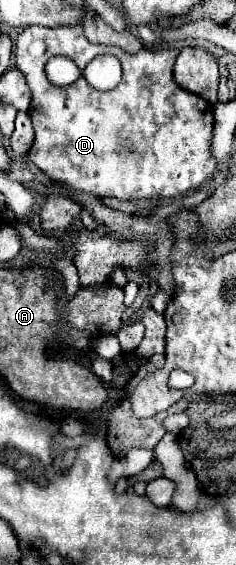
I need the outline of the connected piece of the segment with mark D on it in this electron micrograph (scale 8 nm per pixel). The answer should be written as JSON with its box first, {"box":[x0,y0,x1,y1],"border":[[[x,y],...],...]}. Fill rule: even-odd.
{"box":[16,26,216,200],"border":[[[56,26],[56,28],[24,28],[16,40],[16,68],[24,74],[30,92],[30,118],[34,124],[36,140],[28,152],[28,158],[50,178],[56,182],[64,182],[66,186],[94,194],[98,198],[114,196],[118,200],[142,200],[142,198],[172,198],[180,196],[188,190],[198,188],[206,182],[214,168],[216,160],[210,154],[210,140],[214,128],[212,106],[204,102],[200,96],[180,88],[172,78],[172,66],[176,62],[178,50],[146,50],[142,48],[138,54],[128,54],[118,46],[100,46],[90,44],[84,36],[82,26]],[[102,54],[114,54],[122,64],[122,80],[114,90],[100,92],[92,88],[86,78],[78,78],[70,86],[54,86],[48,82],[44,66],[50,56],[66,56],[76,62],[80,70],[86,68],[90,60]]]}

